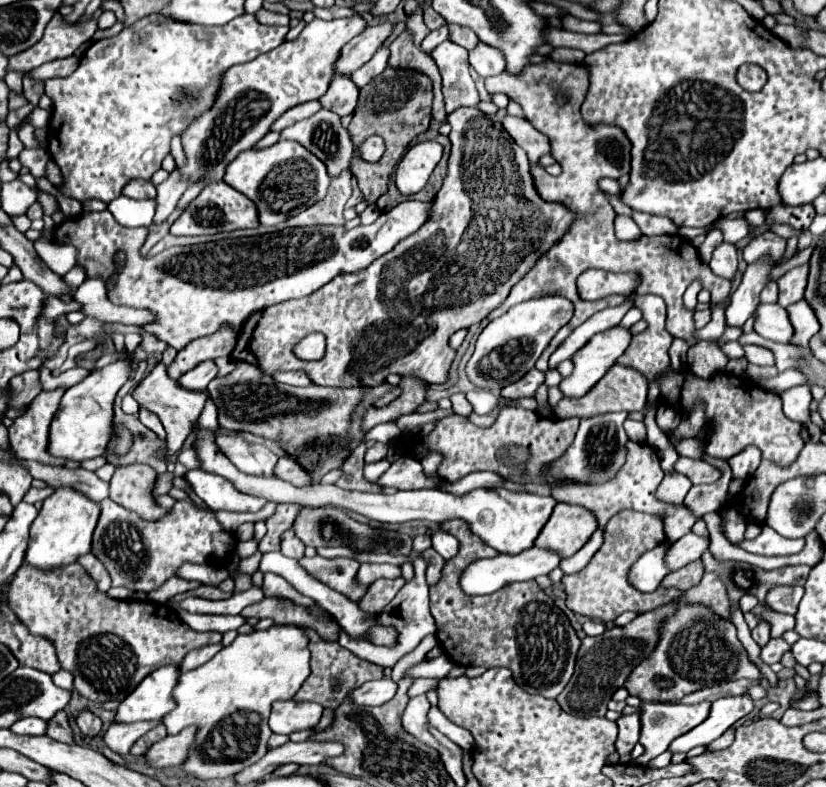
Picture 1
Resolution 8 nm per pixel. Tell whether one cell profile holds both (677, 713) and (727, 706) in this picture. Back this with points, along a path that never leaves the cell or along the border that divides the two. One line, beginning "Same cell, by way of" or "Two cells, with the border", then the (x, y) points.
Two cells, with the border (668, 750), (669, 745), (677, 737), (688, 733), (693, 727), (698, 727), (705, 721), (711, 704)

